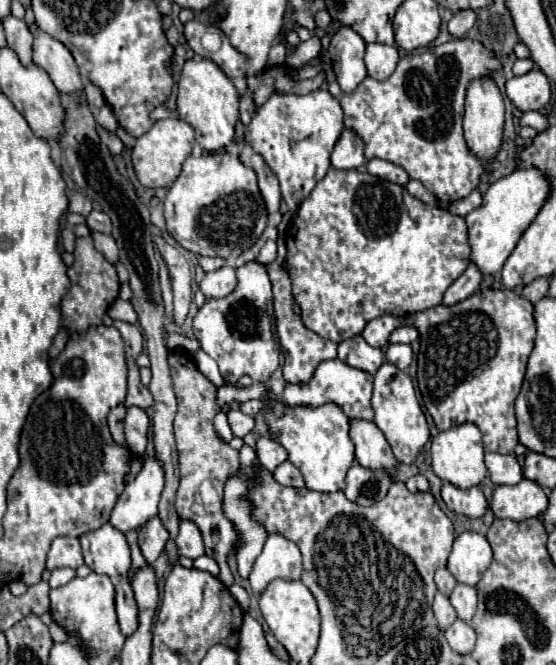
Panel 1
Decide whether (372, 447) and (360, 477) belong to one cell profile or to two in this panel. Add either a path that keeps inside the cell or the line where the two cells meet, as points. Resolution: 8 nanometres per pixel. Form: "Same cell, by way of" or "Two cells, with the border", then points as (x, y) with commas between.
Two cells, with the border (355, 462), (361, 464), (361, 466), (369, 467), (373, 470), (385, 468), (385, 470), (388, 470), (388, 473), (390, 474), (392, 481)

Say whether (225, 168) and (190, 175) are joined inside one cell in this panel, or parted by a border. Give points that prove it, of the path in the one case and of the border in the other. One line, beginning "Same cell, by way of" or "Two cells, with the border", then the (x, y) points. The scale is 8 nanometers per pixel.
Same cell, by way of (210, 177)

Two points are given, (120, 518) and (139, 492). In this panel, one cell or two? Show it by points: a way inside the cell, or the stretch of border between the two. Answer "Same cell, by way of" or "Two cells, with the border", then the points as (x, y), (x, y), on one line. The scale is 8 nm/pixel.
Same cell, by way of (133, 505)

